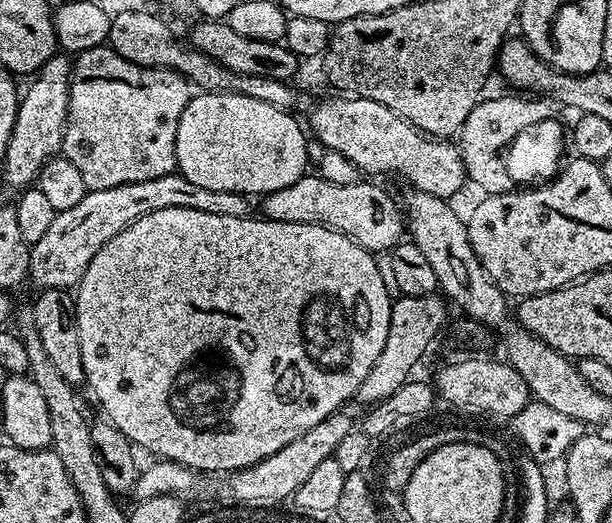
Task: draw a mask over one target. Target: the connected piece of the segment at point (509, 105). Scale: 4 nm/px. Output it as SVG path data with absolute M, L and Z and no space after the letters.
M519 93L511 94L515 95L495 95L492 99L490 97L480 99L479 103L473 109L473 113L469 113L469 117L465 117L465 125L459 130L457 136L457 146L463 158L465 169L467 170L468 180L472 184L475 182L480 187L480 192L489 195L500 195L501 193L512 190L513 182L509 177L509 173L506 172L503 154L514 138L523 130L529 130L539 122L556 118L557 115L557 112L554 111L556 108L546 98L524 97Z

